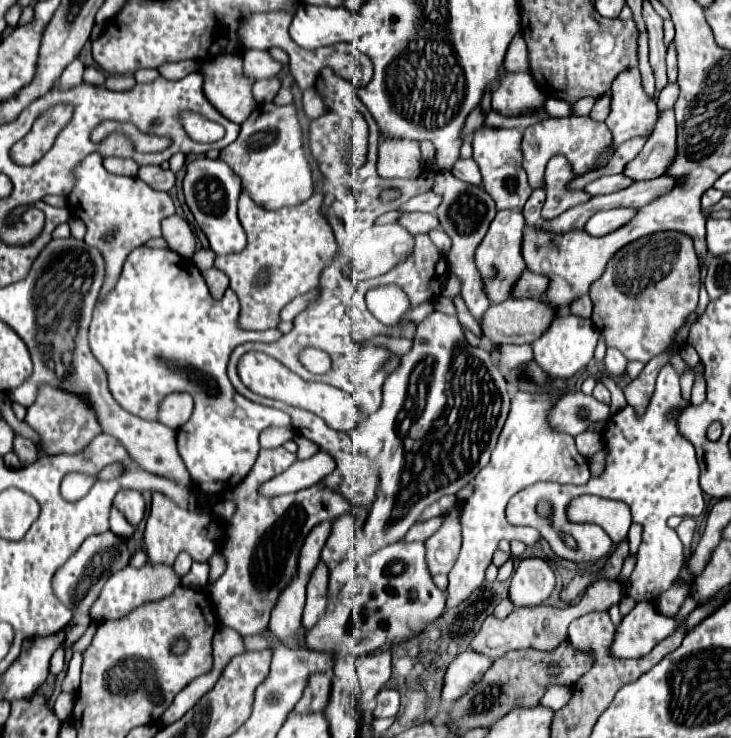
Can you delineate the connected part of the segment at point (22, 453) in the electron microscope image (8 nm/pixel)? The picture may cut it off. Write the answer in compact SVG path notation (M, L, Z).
M17 435L15 441L13 441L13 451L15 451L15 455L19 457L21 467L27 467L27 465L35 463L35 459L39 457L39 449L35 447L35 443L29 441L29 439L23 439L23 437L19 437L19 435Z

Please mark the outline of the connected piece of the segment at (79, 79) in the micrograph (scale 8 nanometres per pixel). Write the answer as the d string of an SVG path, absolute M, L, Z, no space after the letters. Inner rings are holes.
M75 59L71 65L67 65L67 69L63 71L63 75L59 77L57 87L59 89L71 89L71 87L83 83L83 69L85 69L83 63L79 59Z

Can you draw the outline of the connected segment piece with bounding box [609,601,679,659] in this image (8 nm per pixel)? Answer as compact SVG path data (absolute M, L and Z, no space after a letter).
M641 601L615 629L615 639L609 647L609 653L617 659L645 657L659 641L673 635L677 629L677 619L663 617L653 611L649 601Z

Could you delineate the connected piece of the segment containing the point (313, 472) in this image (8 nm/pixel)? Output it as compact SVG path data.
M319 451L307 461L293 463L289 469L275 475L267 483L263 483L259 491L267 491L267 497L275 497L275 495L283 495L283 493L295 493L295 491L307 489L311 485L317 485L333 469L335 469L335 461L327 453Z

